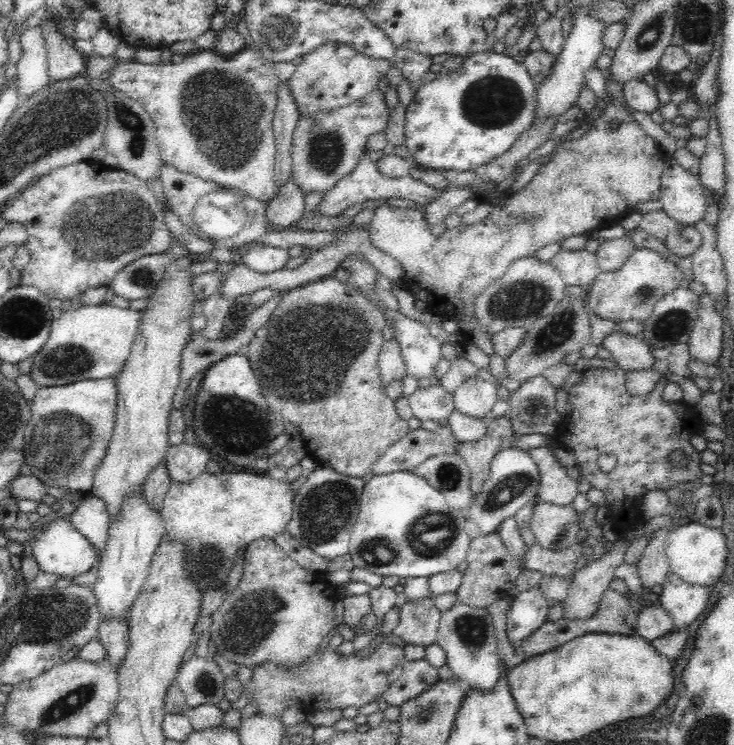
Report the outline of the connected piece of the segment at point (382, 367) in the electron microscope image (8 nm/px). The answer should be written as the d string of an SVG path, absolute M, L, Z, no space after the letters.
M395 338L386 341L380 349L377 365L381 386L385 389L394 380L401 380L407 376L406 365L402 359L401 348Z

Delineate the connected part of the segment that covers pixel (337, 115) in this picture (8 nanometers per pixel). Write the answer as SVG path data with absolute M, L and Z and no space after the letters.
M368 93L355 103L331 111L320 111L315 115L302 115L296 121L292 135L290 156L291 180L304 196L312 192L326 192L334 188L338 180L348 176L368 148L368 138L382 132L390 118L390 109L384 102L384 94Z

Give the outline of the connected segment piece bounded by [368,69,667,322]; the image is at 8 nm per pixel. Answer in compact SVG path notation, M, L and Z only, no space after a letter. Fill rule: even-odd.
M609 69L604 70L603 74L607 80L606 93L611 98L603 114L596 118L593 126L580 138L561 140L551 152L550 160L540 164L532 180L506 199L504 204L493 206L482 222L460 223L457 228L446 229L440 236L434 236L430 233L424 213L418 210L396 208L383 203L376 208L368 226L370 243L399 262L403 268L399 282L415 298L421 300L424 306L436 303L436 310L444 314L443 317L451 317L457 322L464 318L474 318L475 302L480 292L494 280L502 278L516 259L532 257L538 249L569 236L587 236L596 229L619 224L623 214L626 216L638 202L659 198L667 154L632 117L631 108L624 99L623 82L613 82ZM616 119L621 122L620 126L616 130L608 128L607 124Z

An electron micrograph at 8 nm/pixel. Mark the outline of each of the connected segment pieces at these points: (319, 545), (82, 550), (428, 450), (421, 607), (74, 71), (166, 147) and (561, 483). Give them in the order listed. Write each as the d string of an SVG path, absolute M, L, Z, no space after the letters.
M328 466L316 468L310 474L310 477L306 480L302 488L296 491L292 506L292 518L290 518L288 526L286 526L287 531L296 542L299 542L304 547L312 549L314 553L324 557L326 560L343 557L350 550L349 538L351 528L355 525L359 513L364 486L365 483L362 482L362 478L360 477L339 474L336 470Z
M56 517L35 538L33 556L39 565L39 570L61 577L74 577L90 571L101 559L99 549L88 541L70 521L70 517Z
M439 425L435 431L428 431L424 428L418 428L418 430L408 431L406 436L403 436L399 442L392 444L391 448L384 456L380 456L379 460L376 460L375 464L372 464L371 472L374 475L389 474L389 472L396 471L413 471L414 468L420 466L424 461L431 457L438 457L441 455L457 454L457 447L461 444L453 434L450 426Z
M434 597L406 600L399 615L399 623L392 634L400 636L408 644L425 647L436 641L441 611L436 607Z
M44 18L41 24L48 55L48 73L52 83L84 73L86 56L74 48L57 22Z
M248 47L230 57L199 49L197 54L185 55L180 64L118 62L108 80L117 90L142 104L154 121L156 144L163 163L219 184L220 188L236 188L246 197L266 203L275 194L273 119L280 82L274 67L274 63L266 60L258 48Z
M540 446L529 451L540 473L538 497L548 504L568 506L579 493L577 482L570 478L549 446Z

